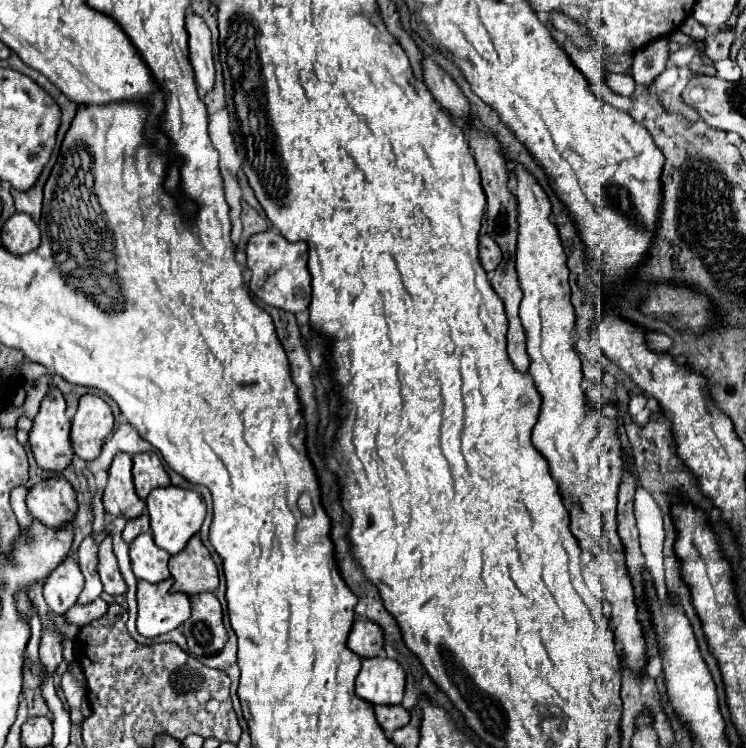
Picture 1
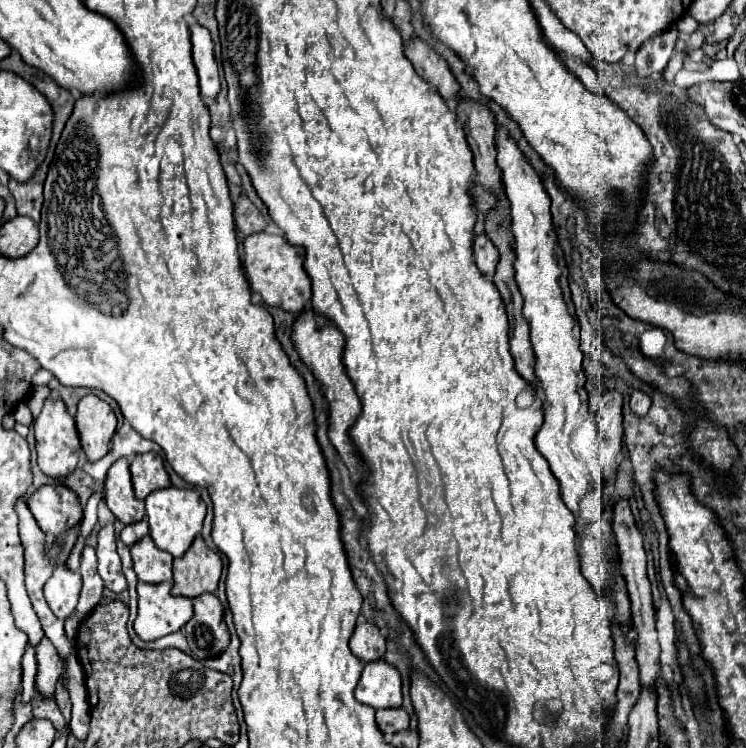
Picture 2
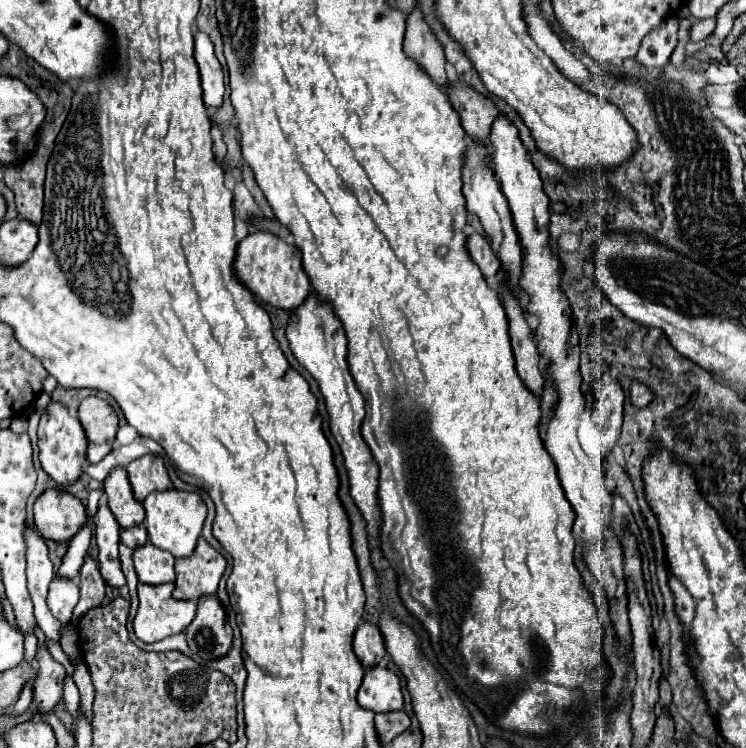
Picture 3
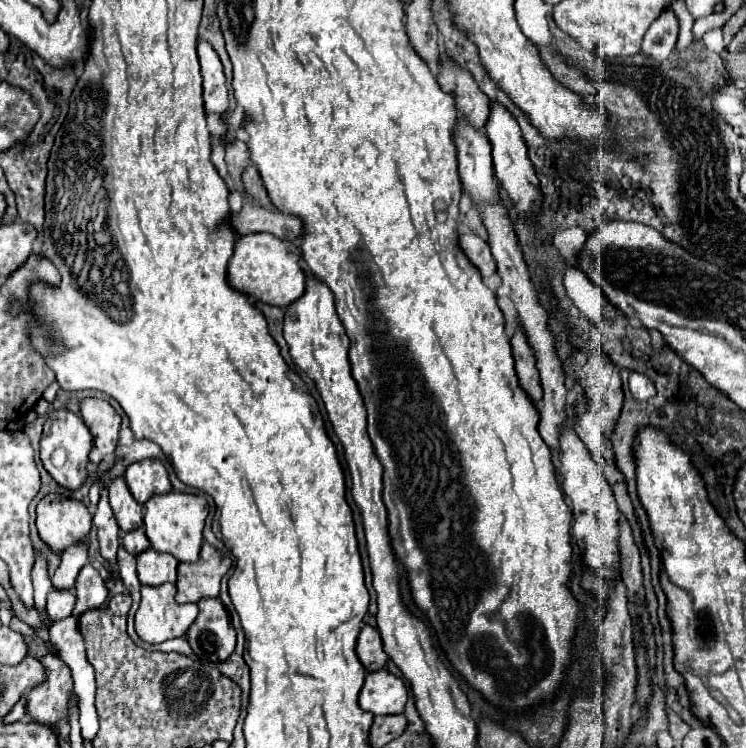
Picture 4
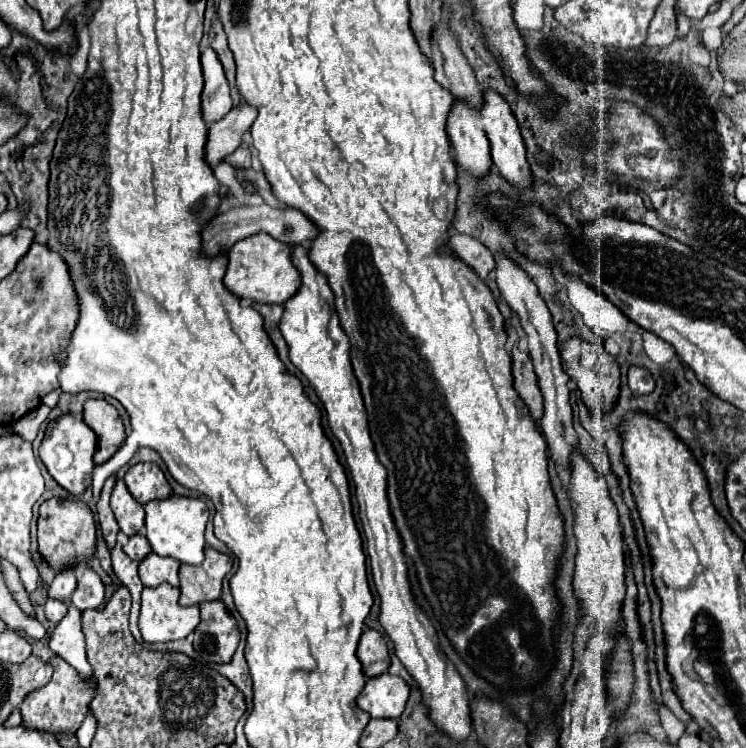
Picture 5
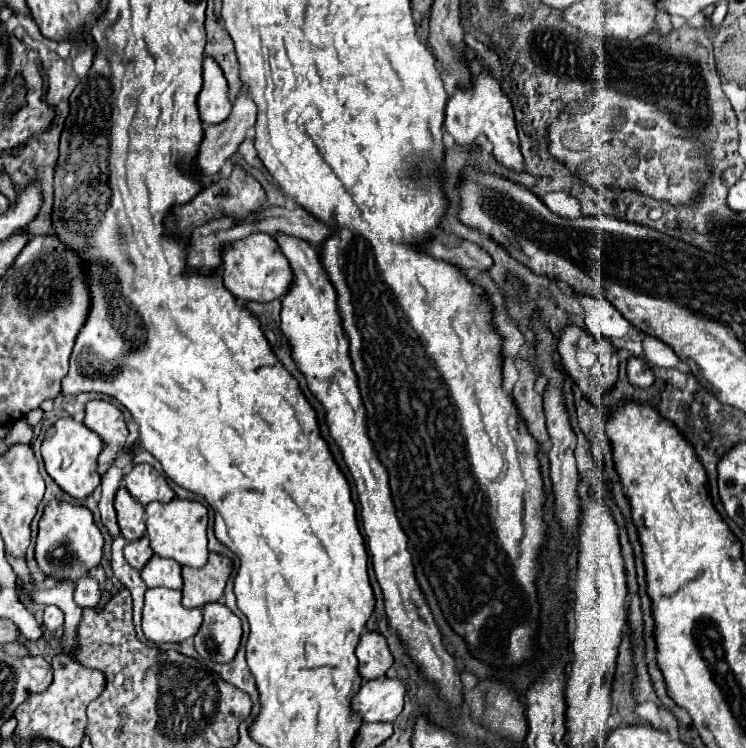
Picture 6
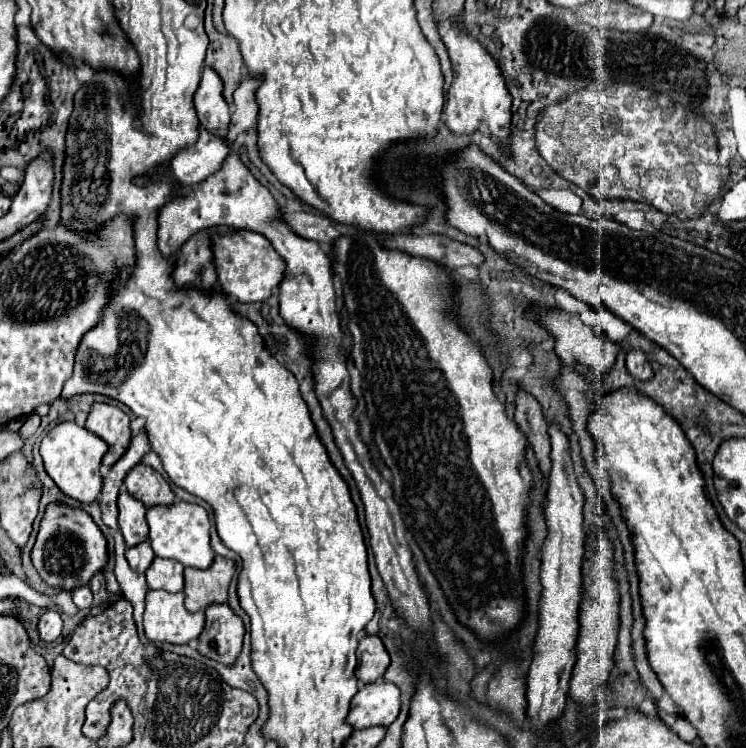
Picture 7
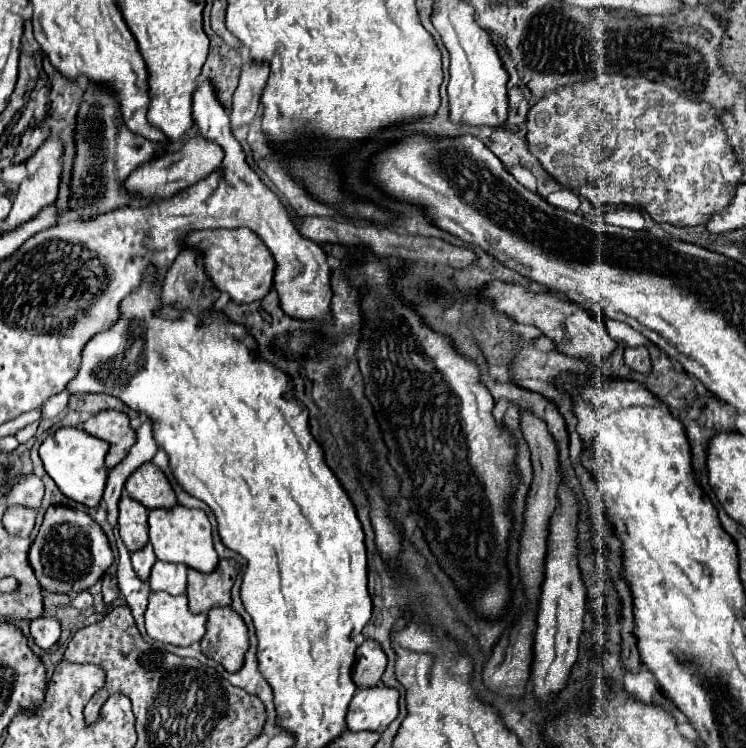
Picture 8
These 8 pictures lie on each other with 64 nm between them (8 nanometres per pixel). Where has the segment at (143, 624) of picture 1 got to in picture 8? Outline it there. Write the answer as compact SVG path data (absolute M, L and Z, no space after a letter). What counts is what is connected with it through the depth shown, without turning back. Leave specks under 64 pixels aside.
M152 592L146 608L146 632L150 638L174 646L190 646L198 642L206 632L206 614L192 614L184 594L172 596L168 592Z

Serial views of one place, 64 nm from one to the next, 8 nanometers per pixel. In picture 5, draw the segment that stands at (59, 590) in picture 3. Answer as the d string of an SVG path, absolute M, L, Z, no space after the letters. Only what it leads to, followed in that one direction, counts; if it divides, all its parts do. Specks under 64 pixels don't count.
M48 598L46 600L46 618L50 622L54 622L54 624L60 622L66 616L66 612L68 612L68 604L66 602L62 602L58 598Z

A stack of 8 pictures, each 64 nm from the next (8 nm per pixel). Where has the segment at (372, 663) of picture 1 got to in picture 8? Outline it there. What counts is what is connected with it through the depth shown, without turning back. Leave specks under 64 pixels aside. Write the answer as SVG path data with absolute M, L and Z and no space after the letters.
M382 684L374 688L360 688L348 706L348 730L384 732L384 728L398 716L398 698L396 688Z

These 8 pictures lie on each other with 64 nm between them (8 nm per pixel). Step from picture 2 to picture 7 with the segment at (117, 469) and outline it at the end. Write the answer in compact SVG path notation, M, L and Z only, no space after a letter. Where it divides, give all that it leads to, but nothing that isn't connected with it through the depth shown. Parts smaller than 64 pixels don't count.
M122 488L118 496L118 524L124 534L128 546L136 546L148 538L148 524L146 524L146 506L132 498L126 488Z

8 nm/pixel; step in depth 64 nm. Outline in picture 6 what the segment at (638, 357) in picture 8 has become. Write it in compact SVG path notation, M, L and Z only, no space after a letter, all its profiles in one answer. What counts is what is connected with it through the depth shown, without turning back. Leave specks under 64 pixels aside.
M630 358L628 360L628 380L636 388L650 388L650 384L654 384L654 374L642 358Z

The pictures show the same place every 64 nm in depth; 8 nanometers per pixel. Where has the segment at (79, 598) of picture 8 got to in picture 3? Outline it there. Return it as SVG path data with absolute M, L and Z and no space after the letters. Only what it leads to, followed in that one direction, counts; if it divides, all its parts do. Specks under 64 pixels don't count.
M86 556L84 560L84 566L80 570L80 602L78 606L74 608L74 616L72 616L72 622L76 624L90 608L94 606L100 606L102 600L104 600L104 580L98 572L98 564L92 556Z

